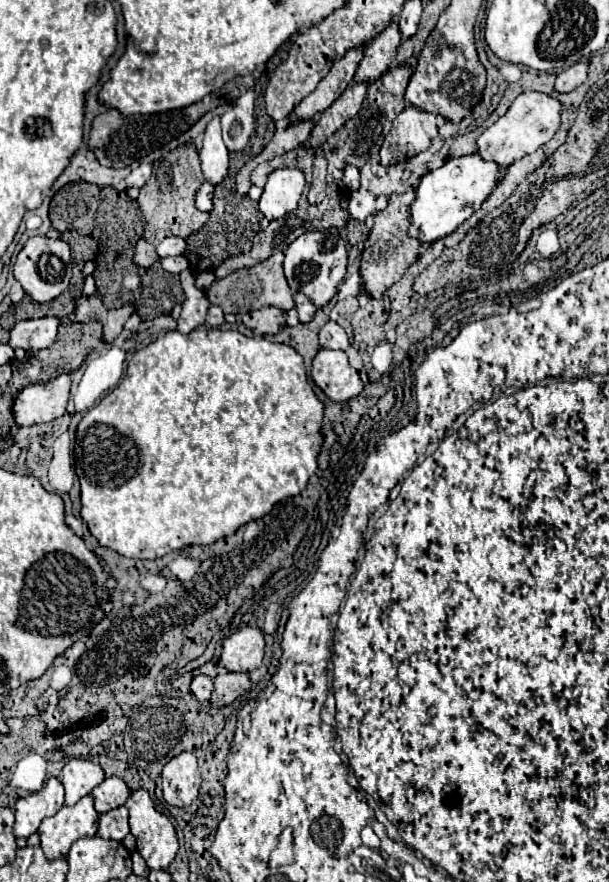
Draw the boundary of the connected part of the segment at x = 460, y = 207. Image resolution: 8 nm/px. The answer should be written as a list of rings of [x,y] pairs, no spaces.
[[[478,153],[448,159],[440,169],[426,173],[416,187],[416,199],[410,205],[408,235],[420,243],[434,243],[448,237],[474,211],[480,209],[496,185],[496,173],[498,165],[484,161]]]

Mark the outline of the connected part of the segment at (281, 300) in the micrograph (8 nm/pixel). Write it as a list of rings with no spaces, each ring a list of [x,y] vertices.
[[[276,253],[270,259],[258,263],[254,267],[250,267],[250,269],[238,269],[232,275],[216,281],[206,291],[210,303],[220,305],[224,313],[246,313],[246,311],[262,309],[266,305],[278,307],[282,311],[290,311],[294,307],[294,297],[292,297],[292,291],[288,287],[286,277],[284,277],[282,261],[284,261],[284,253]]]

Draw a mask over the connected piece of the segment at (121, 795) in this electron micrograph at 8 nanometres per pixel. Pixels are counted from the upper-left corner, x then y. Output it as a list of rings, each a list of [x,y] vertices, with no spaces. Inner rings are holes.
[[[108,777],[92,789],[92,797],[94,797],[94,805],[98,813],[106,813],[114,807],[124,805],[128,795],[130,795],[130,789],[120,777]]]

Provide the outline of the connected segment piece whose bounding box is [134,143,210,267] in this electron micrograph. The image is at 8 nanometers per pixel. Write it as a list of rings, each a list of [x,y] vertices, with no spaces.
[[[184,143],[168,151],[162,159],[154,163],[152,179],[140,189],[140,197],[138,197],[138,205],[146,219],[146,229],[140,241],[136,243],[136,255],[134,255],[134,261],[140,267],[150,267],[158,261],[156,247],[162,239],[172,235],[188,239],[192,233],[200,231],[208,223],[210,213],[202,213],[194,207],[194,191],[200,187],[202,179],[204,175],[200,169],[198,149],[192,143]]]

